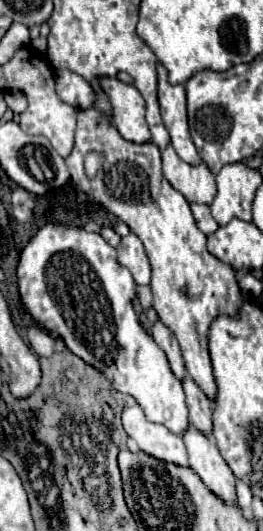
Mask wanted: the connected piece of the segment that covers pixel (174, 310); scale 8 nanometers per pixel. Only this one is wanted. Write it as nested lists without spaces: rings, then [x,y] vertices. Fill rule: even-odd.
[[[80,109],[78,111],[78,125],[76,125],[76,143],[72,153],[66,157],[66,165],[70,169],[72,181],[90,197],[94,197],[102,207],[106,207],[112,215],[116,215],[120,221],[124,221],[132,233],[140,237],[144,243],[146,255],[150,259],[152,267],[152,295],[154,295],[154,309],[158,313],[158,319],[174,333],[178,339],[178,345],[184,355],[186,371],[188,375],[196,381],[196,385],[204,391],[204,395],[214,401],[216,399],[216,379],[212,373],[212,363],[208,355],[208,327],[218,315],[228,315],[228,317],[238,317],[242,299],[240,299],[240,287],[236,281],[236,273],[232,271],[230,265],[224,265],[220,259],[212,257],[206,249],[206,235],[196,229],[192,211],[188,201],[184,199],[182,193],[178,193],[162,175],[162,159],[160,159],[160,149],[154,143],[144,143],[136,145],[130,141],[124,141],[116,127],[96,113],[96,109]],[[96,151],[104,155],[102,169],[96,173],[94,179],[88,179],[84,173],[84,157]]]

